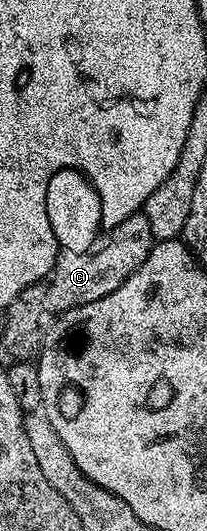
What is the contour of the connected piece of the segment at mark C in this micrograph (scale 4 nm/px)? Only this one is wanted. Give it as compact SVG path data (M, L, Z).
M145 212L133 213L124 223L109 230L106 242L99 244L91 252L76 254L75 251L59 252L54 269L45 282L49 293L46 295L46 305L50 310L61 315L69 309L80 307L84 303L92 303L96 299L104 299L104 295L112 295L144 259L148 259L150 248L156 244L152 235L152 227L148 227Z

